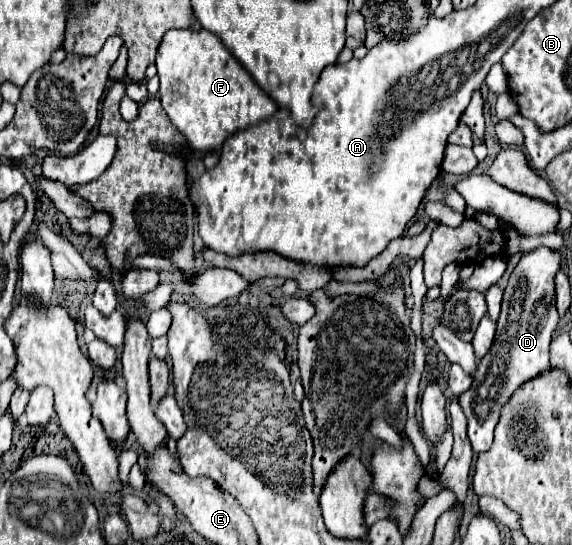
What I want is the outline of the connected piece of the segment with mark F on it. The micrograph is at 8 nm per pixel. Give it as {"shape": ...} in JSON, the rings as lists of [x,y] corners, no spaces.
{"shape":[[[169,30],[157,48],[157,76],[161,82],[159,100],[171,124],[185,136],[193,152],[213,152],[239,130],[251,128],[263,120],[269,120],[277,104],[255,84],[255,80],[245,72],[243,66],[227,52],[221,40],[207,30]]]}

